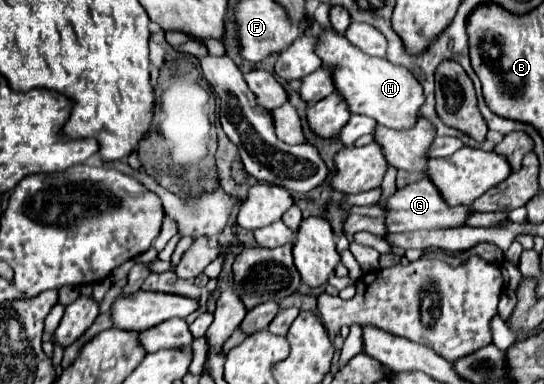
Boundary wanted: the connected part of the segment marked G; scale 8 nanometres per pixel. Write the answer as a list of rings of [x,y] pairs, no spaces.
[[[426,178],[418,180],[418,182],[410,182],[402,188],[398,188],[394,192],[394,196],[390,196],[386,202],[378,200],[378,206],[384,206],[386,210],[386,232],[412,232],[412,230],[440,230],[440,228],[454,228],[454,226],[462,226],[466,216],[468,216],[468,206],[448,206],[444,204],[444,198],[440,196],[440,192],[436,192],[434,184]]]

